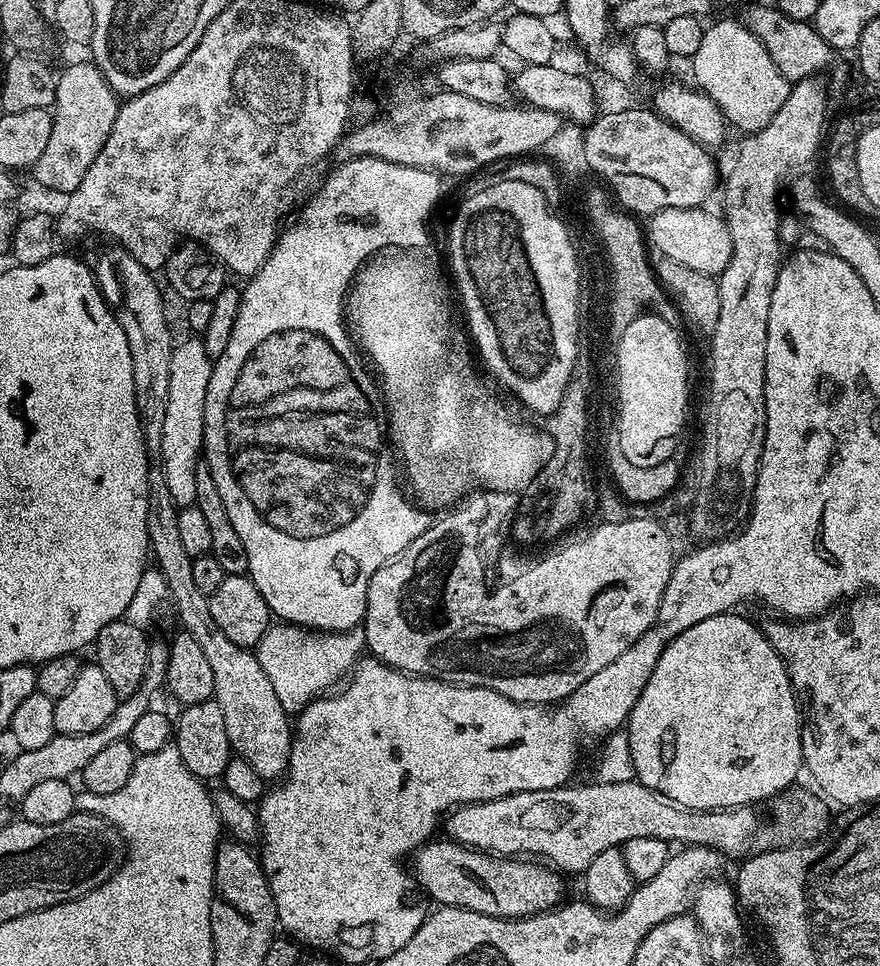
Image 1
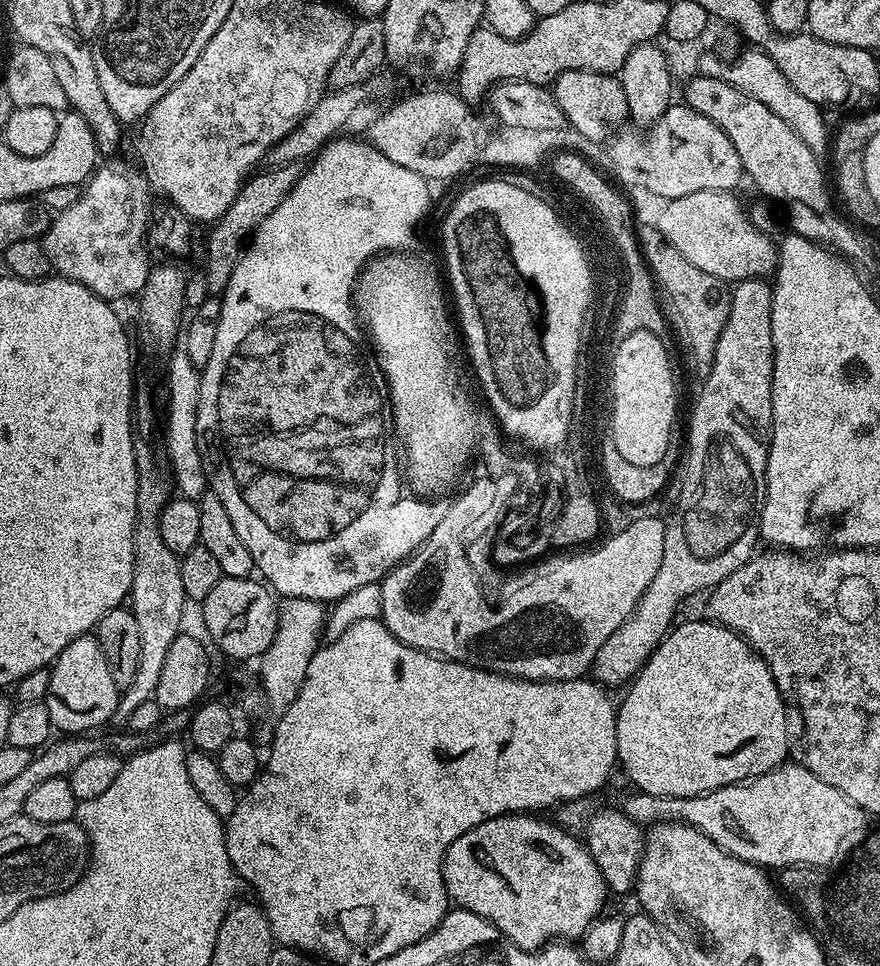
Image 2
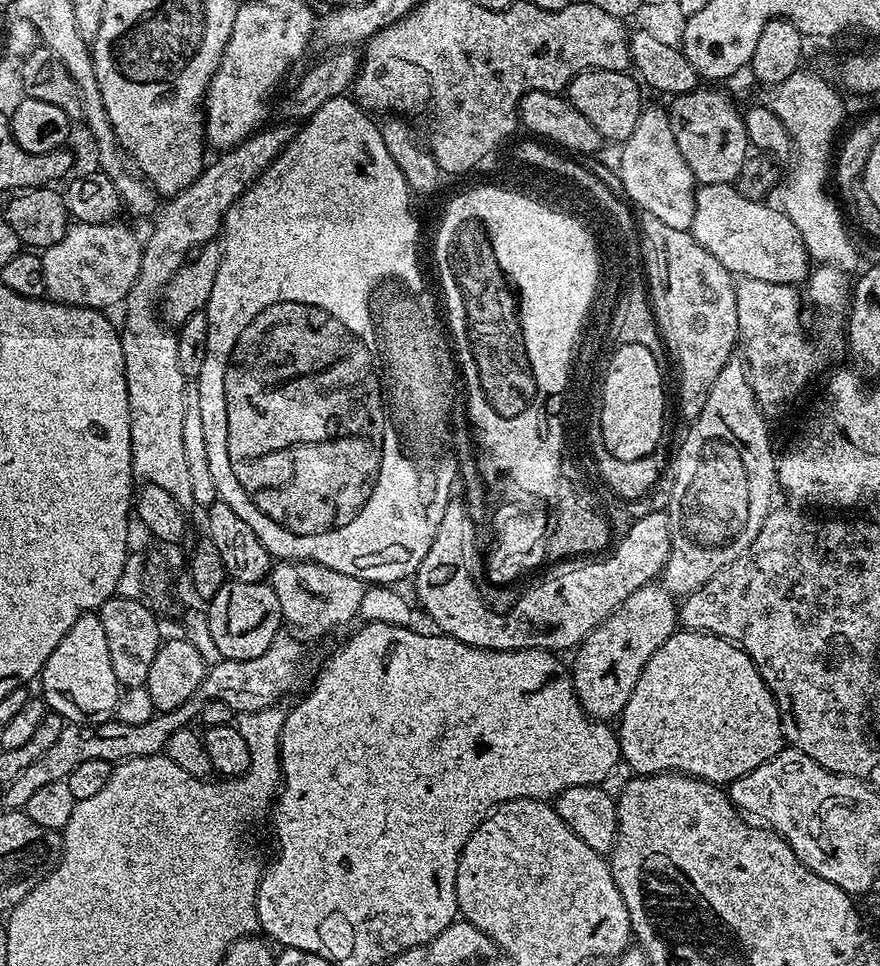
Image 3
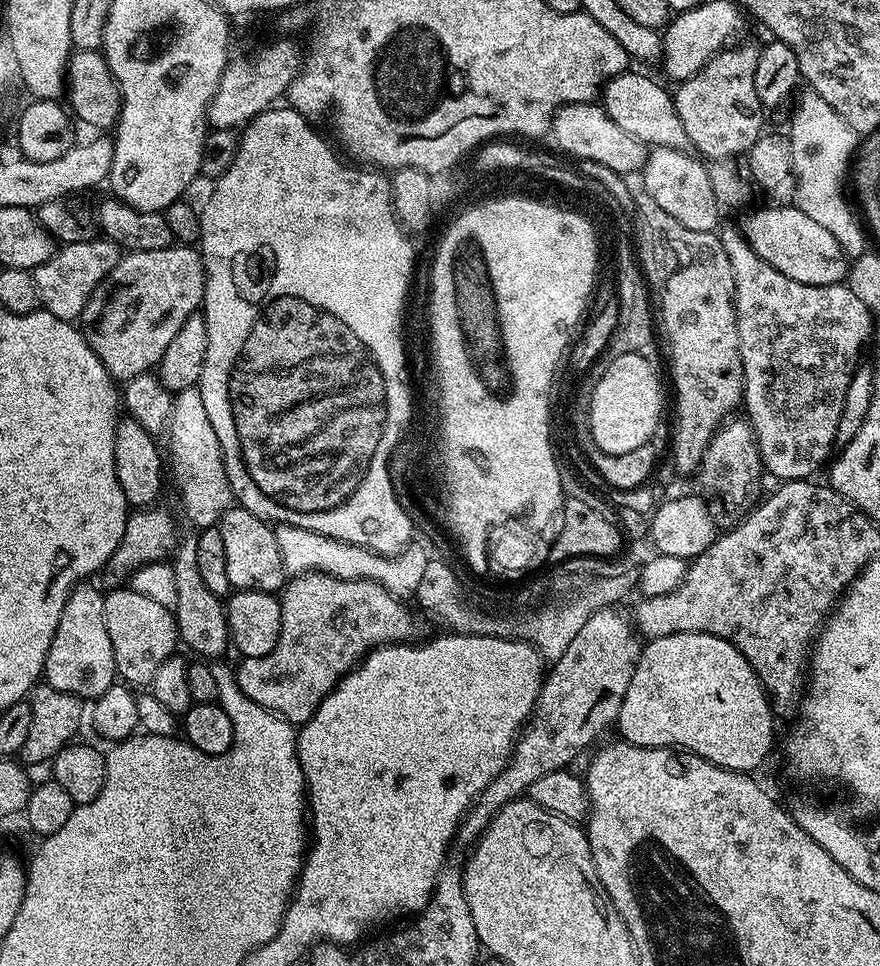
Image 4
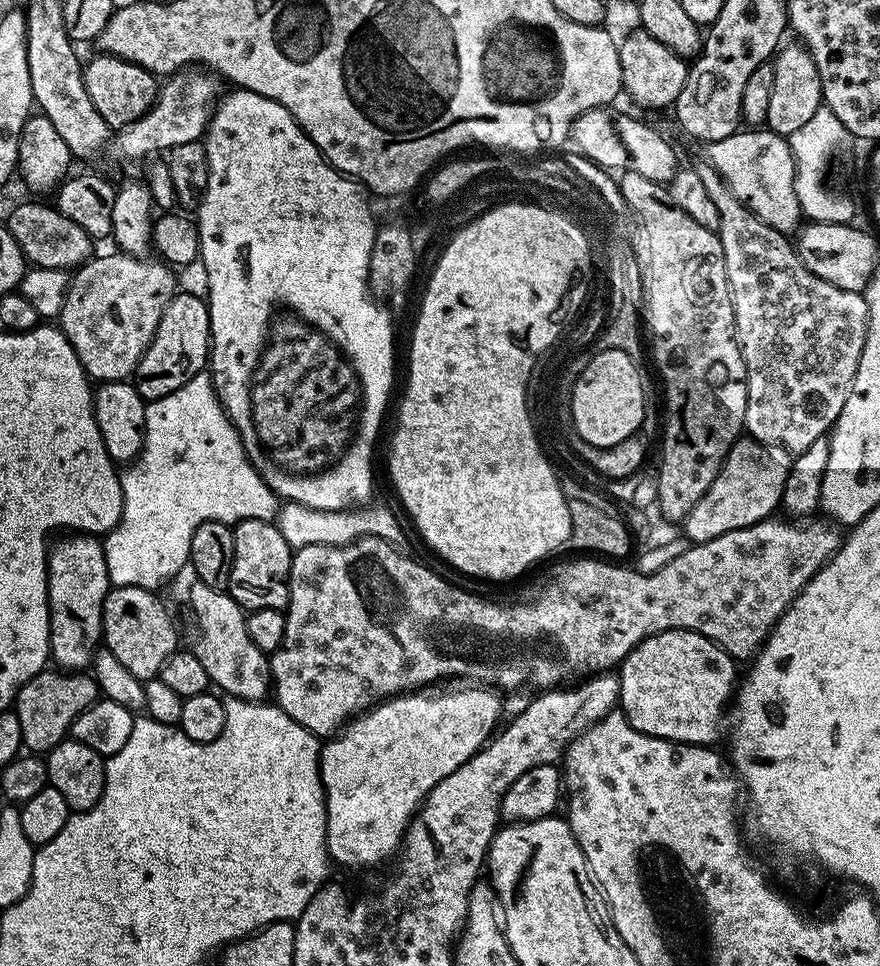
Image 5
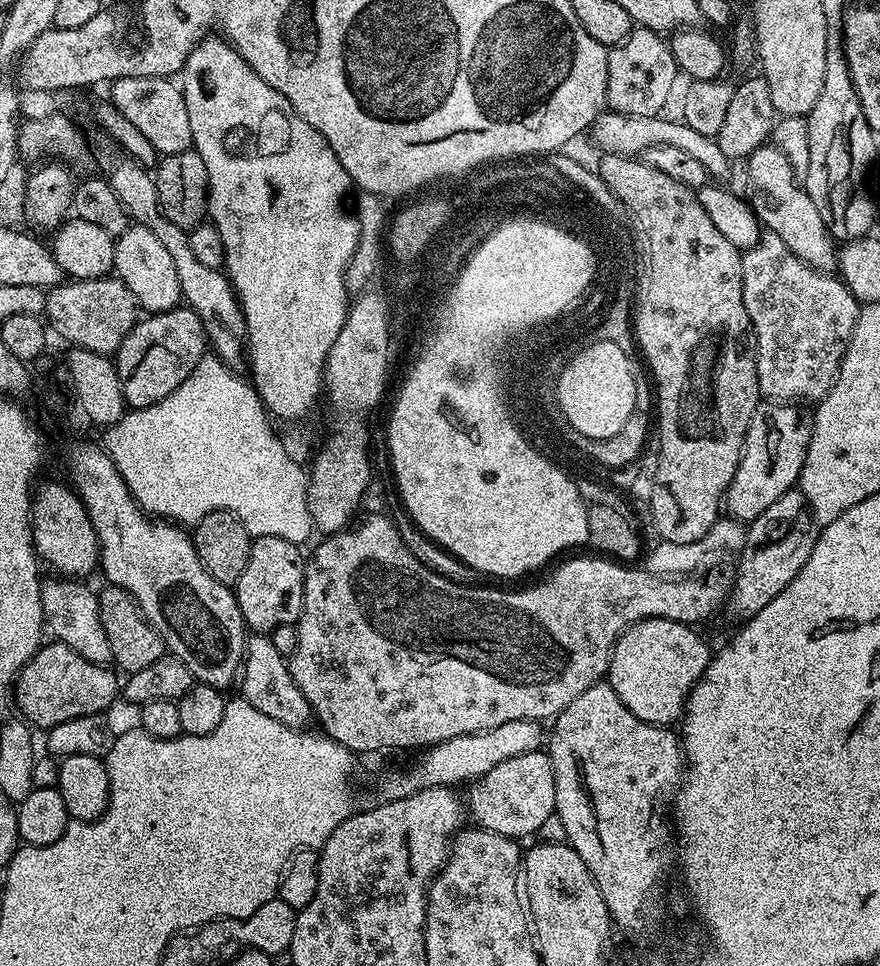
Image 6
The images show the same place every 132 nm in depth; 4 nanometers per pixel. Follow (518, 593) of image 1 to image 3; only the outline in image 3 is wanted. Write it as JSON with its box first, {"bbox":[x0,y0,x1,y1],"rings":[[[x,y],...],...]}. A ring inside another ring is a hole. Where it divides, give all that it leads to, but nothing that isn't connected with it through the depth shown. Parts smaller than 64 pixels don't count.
{"bbox":[414,511,670,654],"rings":[[[654,511],[632,520],[627,526],[628,533],[620,541],[617,539],[616,549],[614,544],[603,558],[577,563],[580,564],[577,568],[568,568],[515,597],[516,612],[512,612],[512,616],[504,616],[504,620],[496,620],[496,614],[488,616],[488,608],[480,608],[480,604],[476,604],[476,592],[468,588],[464,568],[456,568],[456,552],[460,552],[460,548],[456,548],[456,540],[448,540],[447,534],[440,536],[440,544],[430,546],[414,577],[415,603],[424,607],[425,614],[440,627],[437,629],[443,635],[466,642],[466,646],[503,652],[519,648],[547,648],[557,654],[563,653],[563,648],[575,649],[619,604],[626,602],[634,590],[643,584],[653,583],[668,561],[670,530],[667,511]]]}

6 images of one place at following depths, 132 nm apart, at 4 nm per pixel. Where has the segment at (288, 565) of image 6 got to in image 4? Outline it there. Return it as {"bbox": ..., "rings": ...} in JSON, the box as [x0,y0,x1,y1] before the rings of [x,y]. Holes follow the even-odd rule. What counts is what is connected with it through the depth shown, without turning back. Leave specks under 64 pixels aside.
{"bbox":[218,506,286,593],"rings":[[[239,506],[227,508],[220,515],[218,527],[226,546],[226,575],[233,589],[279,593],[286,583],[286,573],[275,527]]]}

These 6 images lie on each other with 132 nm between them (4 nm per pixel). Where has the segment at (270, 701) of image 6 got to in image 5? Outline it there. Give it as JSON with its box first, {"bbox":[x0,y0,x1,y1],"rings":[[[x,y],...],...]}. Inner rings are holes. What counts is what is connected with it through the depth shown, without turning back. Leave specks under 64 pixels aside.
{"bbox":[188,580,272,701],"rings":[[[197,580],[192,584],[188,600],[199,634],[190,644],[191,652],[202,662],[209,681],[225,697],[263,701],[272,686],[272,665],[269,657],[250,638],[245,609],[225,592],[215,591]]]}

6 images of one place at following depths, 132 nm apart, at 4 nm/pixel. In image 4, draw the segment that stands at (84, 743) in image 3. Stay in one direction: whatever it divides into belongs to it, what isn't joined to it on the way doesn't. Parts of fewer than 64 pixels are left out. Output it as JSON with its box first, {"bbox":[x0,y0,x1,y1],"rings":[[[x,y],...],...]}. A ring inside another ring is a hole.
{"bbox":[236,572,416,726],"rings":[[[302,572],[293,575],[291,579],[285,583],[282,589],[282,595],[279,597],[280,605],[282,606],[282,630],[278,634],[278,642],[274,646],[274,650],[270,654],[266,654],[262,658],[243,657],[239,662],[240,665],[236,668],[236,684],[239,695],[250,698],[250,702],[258,702],[258,706],[262,706],[266,710],[276,713],[293,726],[299,726],[306,723],[309,718],[318,710],[318,706],[332,692],[332,687],[344,677],[348,672],[351,672],[373,648],[379,648],[386,644],[399,644],[408,642],[413,639],[412,636],[416,632],[416,620],[403,608],[401,601],[395,596],[391,596],[383,586],[373,580],[343,580],[337,576],[331,576],[325,572]]]}

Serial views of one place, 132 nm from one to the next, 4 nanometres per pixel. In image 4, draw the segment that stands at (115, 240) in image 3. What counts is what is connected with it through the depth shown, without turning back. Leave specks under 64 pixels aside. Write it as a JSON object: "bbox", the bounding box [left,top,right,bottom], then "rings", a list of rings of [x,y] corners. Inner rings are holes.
{"bbox":[31,238,121,321],"rings":[[[93,238],[57,247],[52,257],[42,262],[42,266],[31,269],[34,286],[38,286],[40,308],[54,314],[54,318],[79,321],[90,294],[107,278],[110,270],[114,270],[121,255],[121,249],[107,238]]]}

